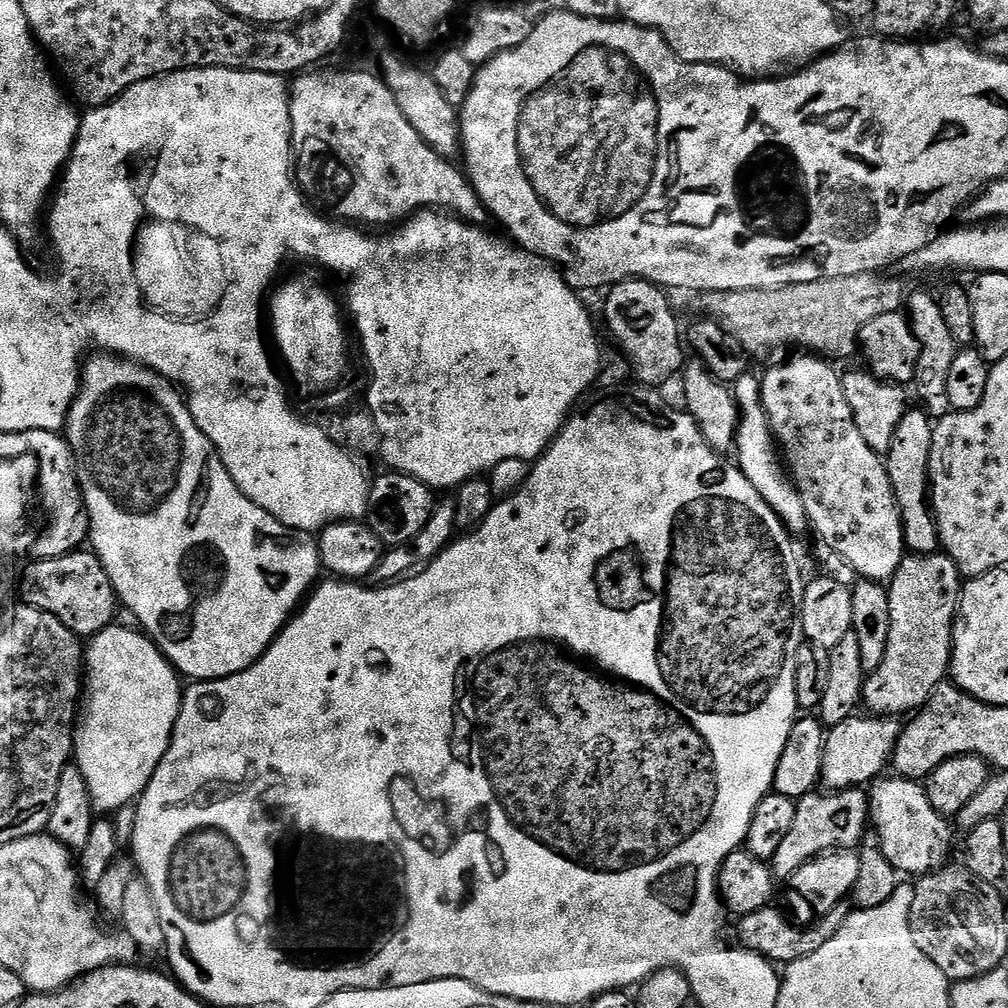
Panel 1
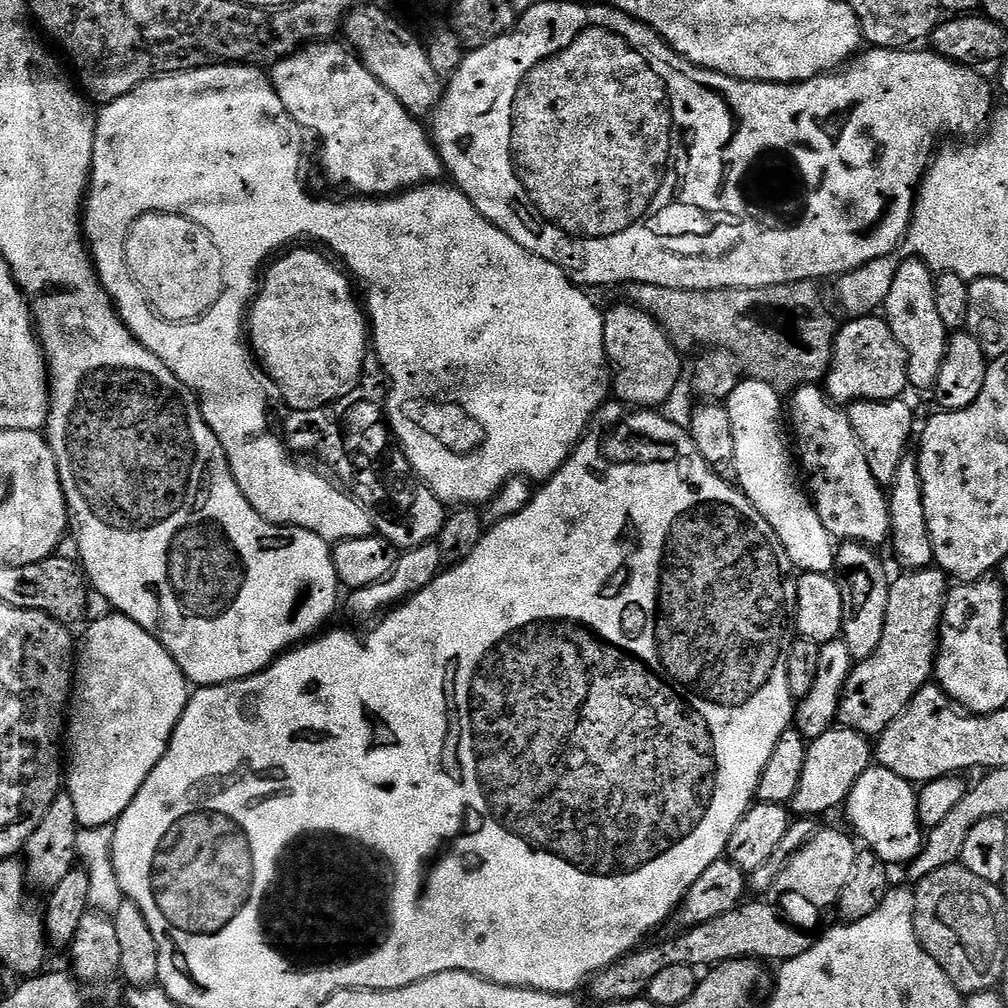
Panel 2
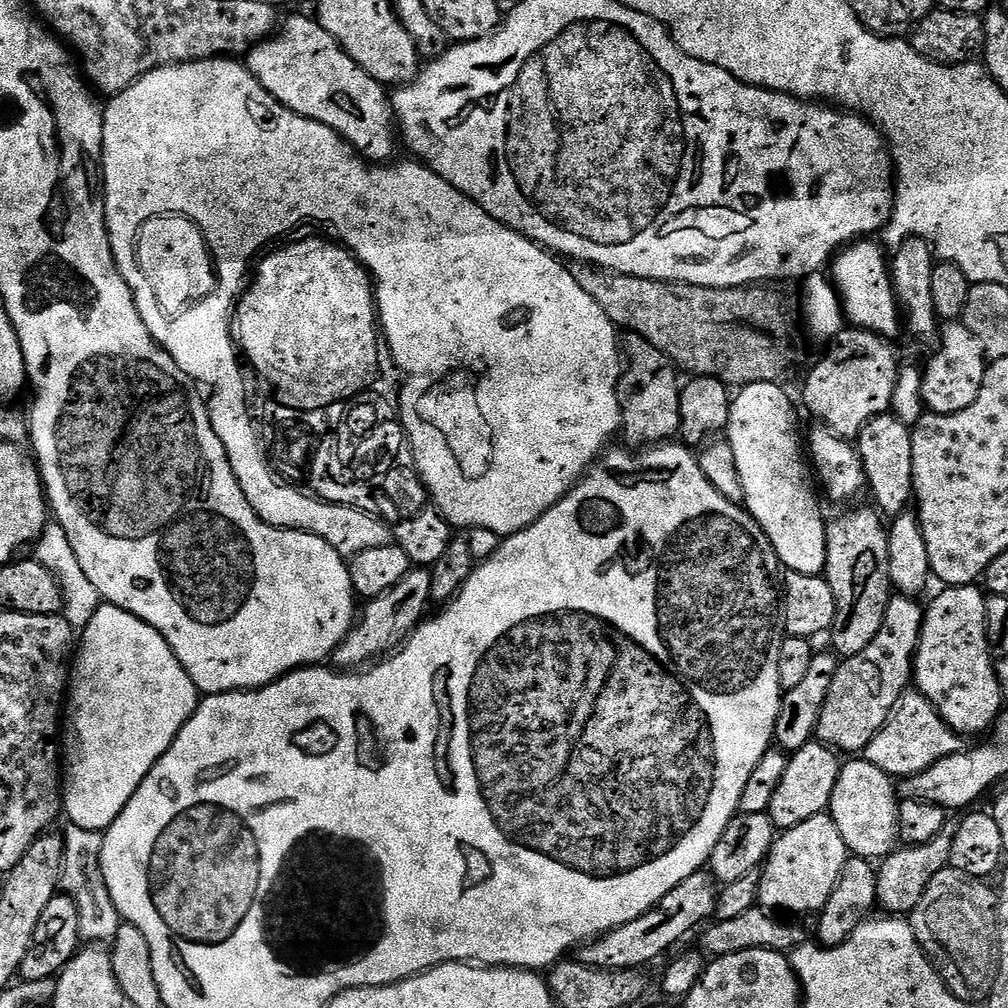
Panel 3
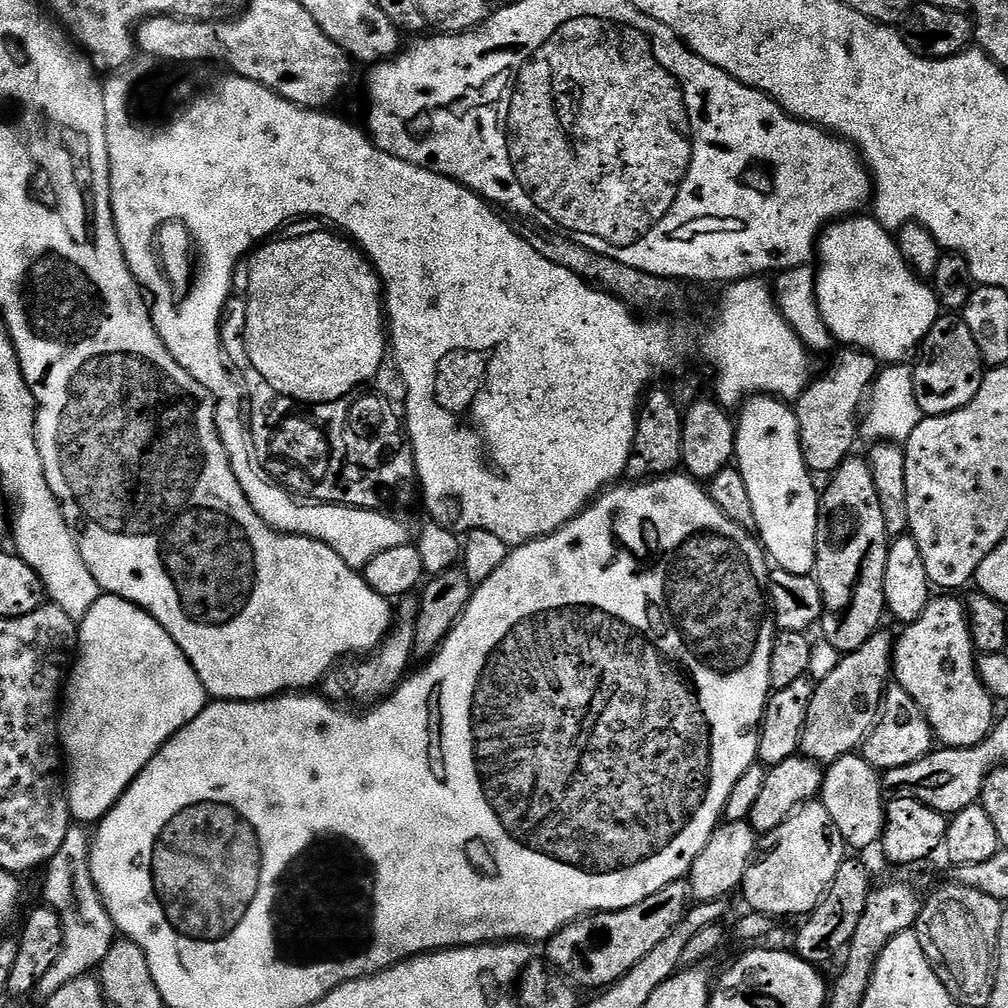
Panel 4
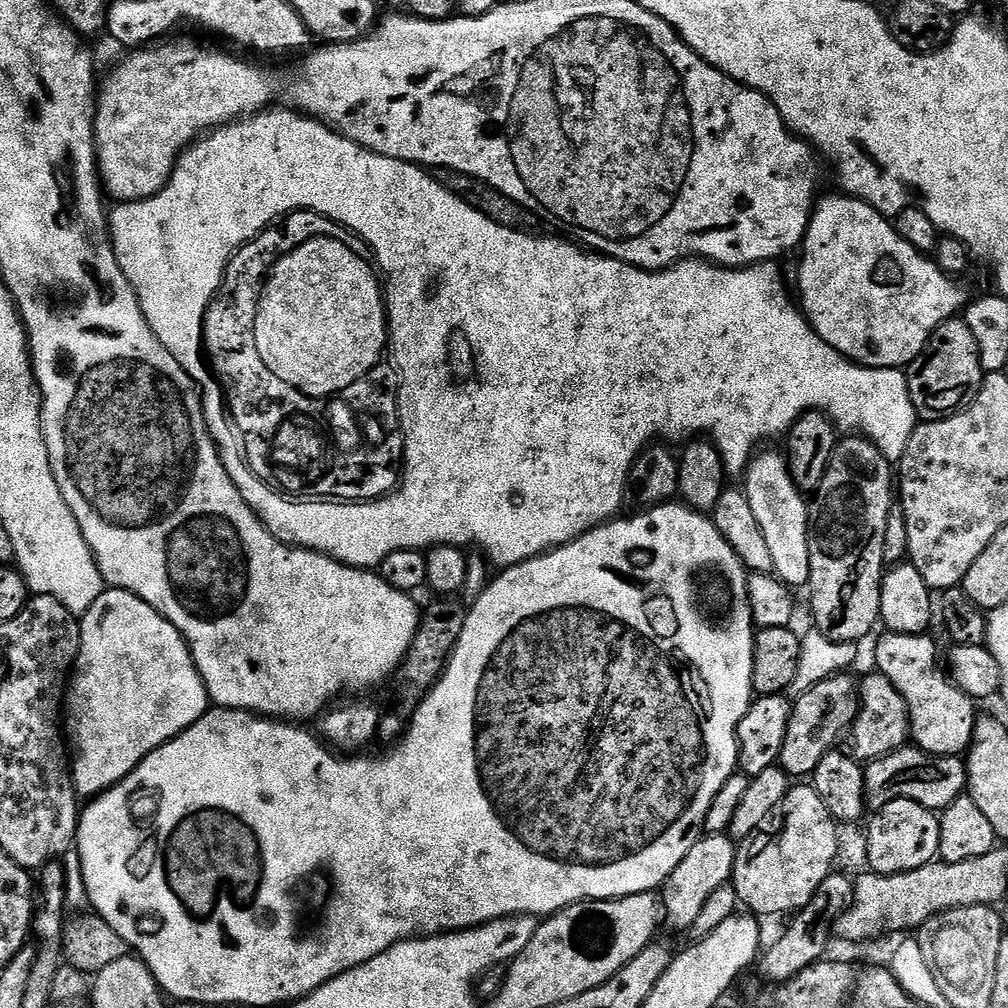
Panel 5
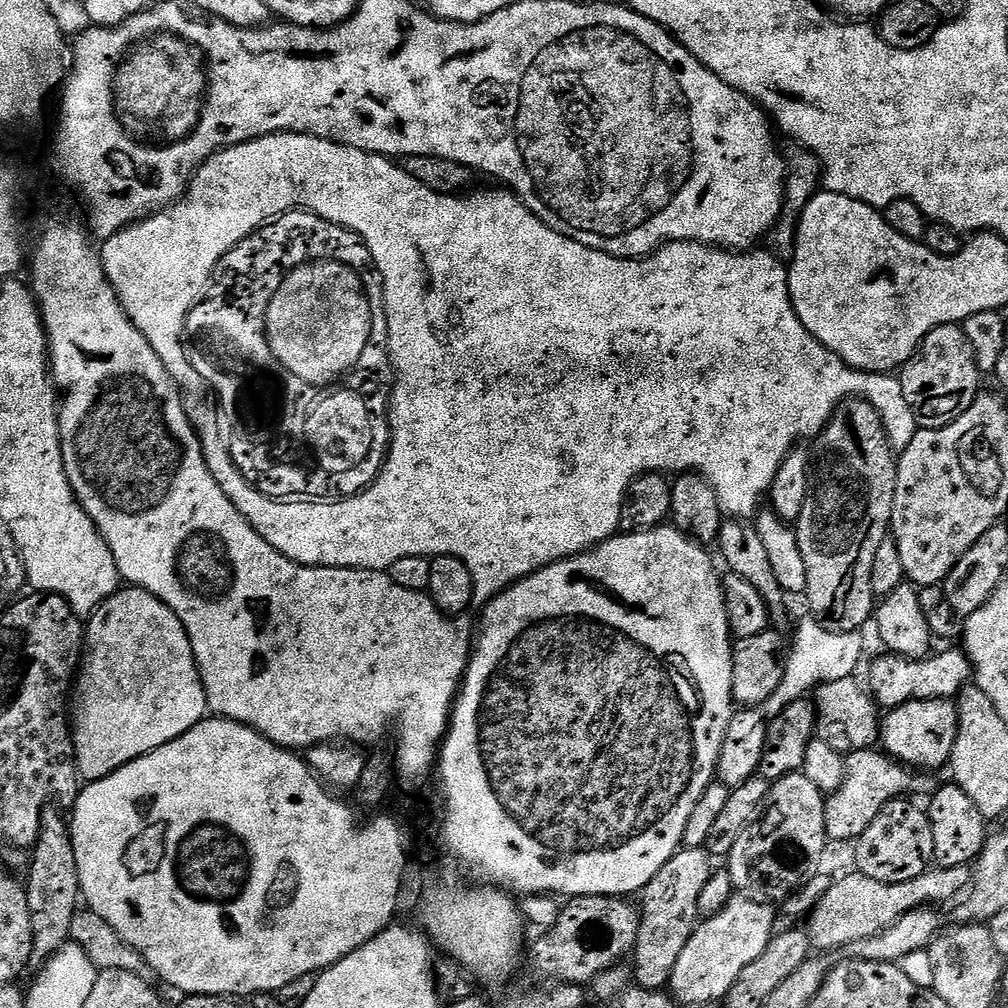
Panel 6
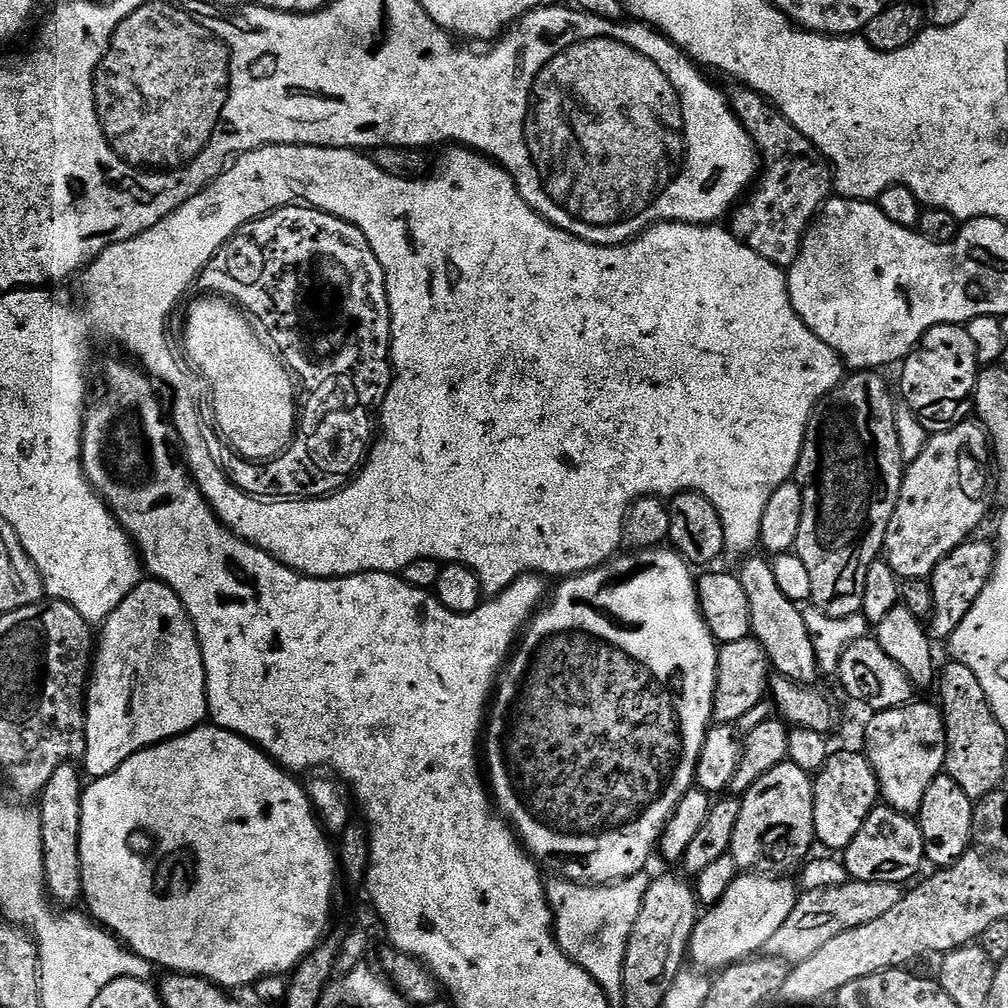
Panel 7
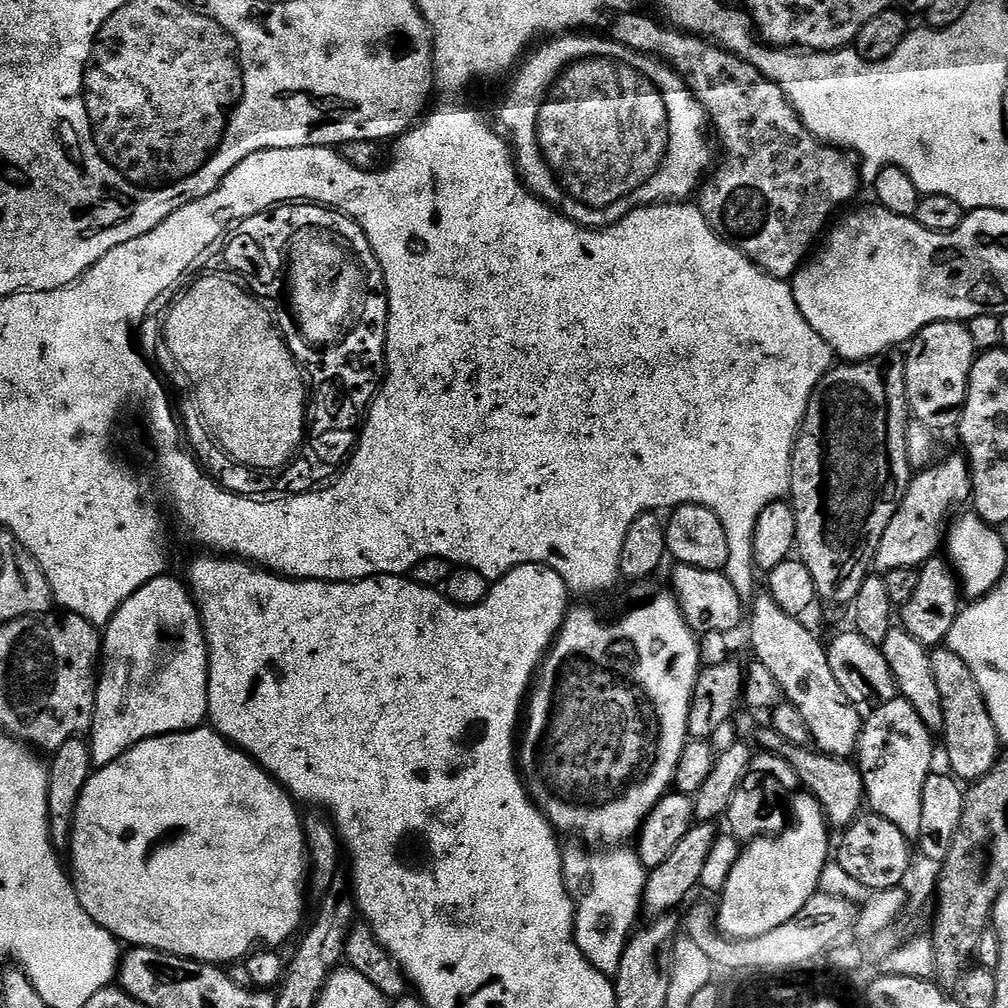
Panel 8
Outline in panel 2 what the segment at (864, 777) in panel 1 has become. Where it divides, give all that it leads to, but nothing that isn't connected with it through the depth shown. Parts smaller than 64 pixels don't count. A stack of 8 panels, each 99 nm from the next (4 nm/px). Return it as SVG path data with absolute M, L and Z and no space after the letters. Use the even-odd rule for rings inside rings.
M833 726L808 745L802 780L790 801L791 811L800 818L820 818L823 812L832 812L839 804L841 807L847 801L854 782L858 782L858 778L873 764L874 748L869 737L852 728Z

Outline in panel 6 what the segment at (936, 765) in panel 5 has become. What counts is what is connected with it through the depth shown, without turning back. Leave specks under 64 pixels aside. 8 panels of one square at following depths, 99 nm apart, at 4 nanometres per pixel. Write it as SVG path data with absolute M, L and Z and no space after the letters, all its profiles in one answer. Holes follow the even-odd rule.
M867 748L847 753L844 761L844 781L837 792L827 797L826 834L829 840L847 840L854 842L878 818L882 806L891 800L907 797L908 792L929 791L928 780L924 774L909 770L899 760L892 759L887 752L876 748Z

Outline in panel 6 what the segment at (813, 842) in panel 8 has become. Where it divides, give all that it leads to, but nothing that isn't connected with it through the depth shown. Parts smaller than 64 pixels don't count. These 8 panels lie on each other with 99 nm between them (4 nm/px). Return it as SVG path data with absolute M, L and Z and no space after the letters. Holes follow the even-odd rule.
M736 894L718 914L701 919L692 931L690 942L686 942L686 950L682 950L682 954L678 954L678 962L674 962L671 998L684 1006L723 1001L738 974L742 974L746 966L750 966L768 949L768 943L774 937L772 927L776 924L772 908L771 903L759 898Z

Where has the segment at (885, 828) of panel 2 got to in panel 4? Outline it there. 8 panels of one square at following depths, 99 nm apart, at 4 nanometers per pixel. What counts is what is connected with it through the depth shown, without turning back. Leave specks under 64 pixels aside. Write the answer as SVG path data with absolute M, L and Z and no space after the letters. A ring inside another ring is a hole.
M863 755L843 756L827 765L824 774L824 785L820 788L819 799L830 810L830 818L834 818L834 826L838 826L838 834L842 834L845 845L852 848L868 848L879 845L880 836L884 833L884 809L886 797L880 786L881 773L864 761Z

